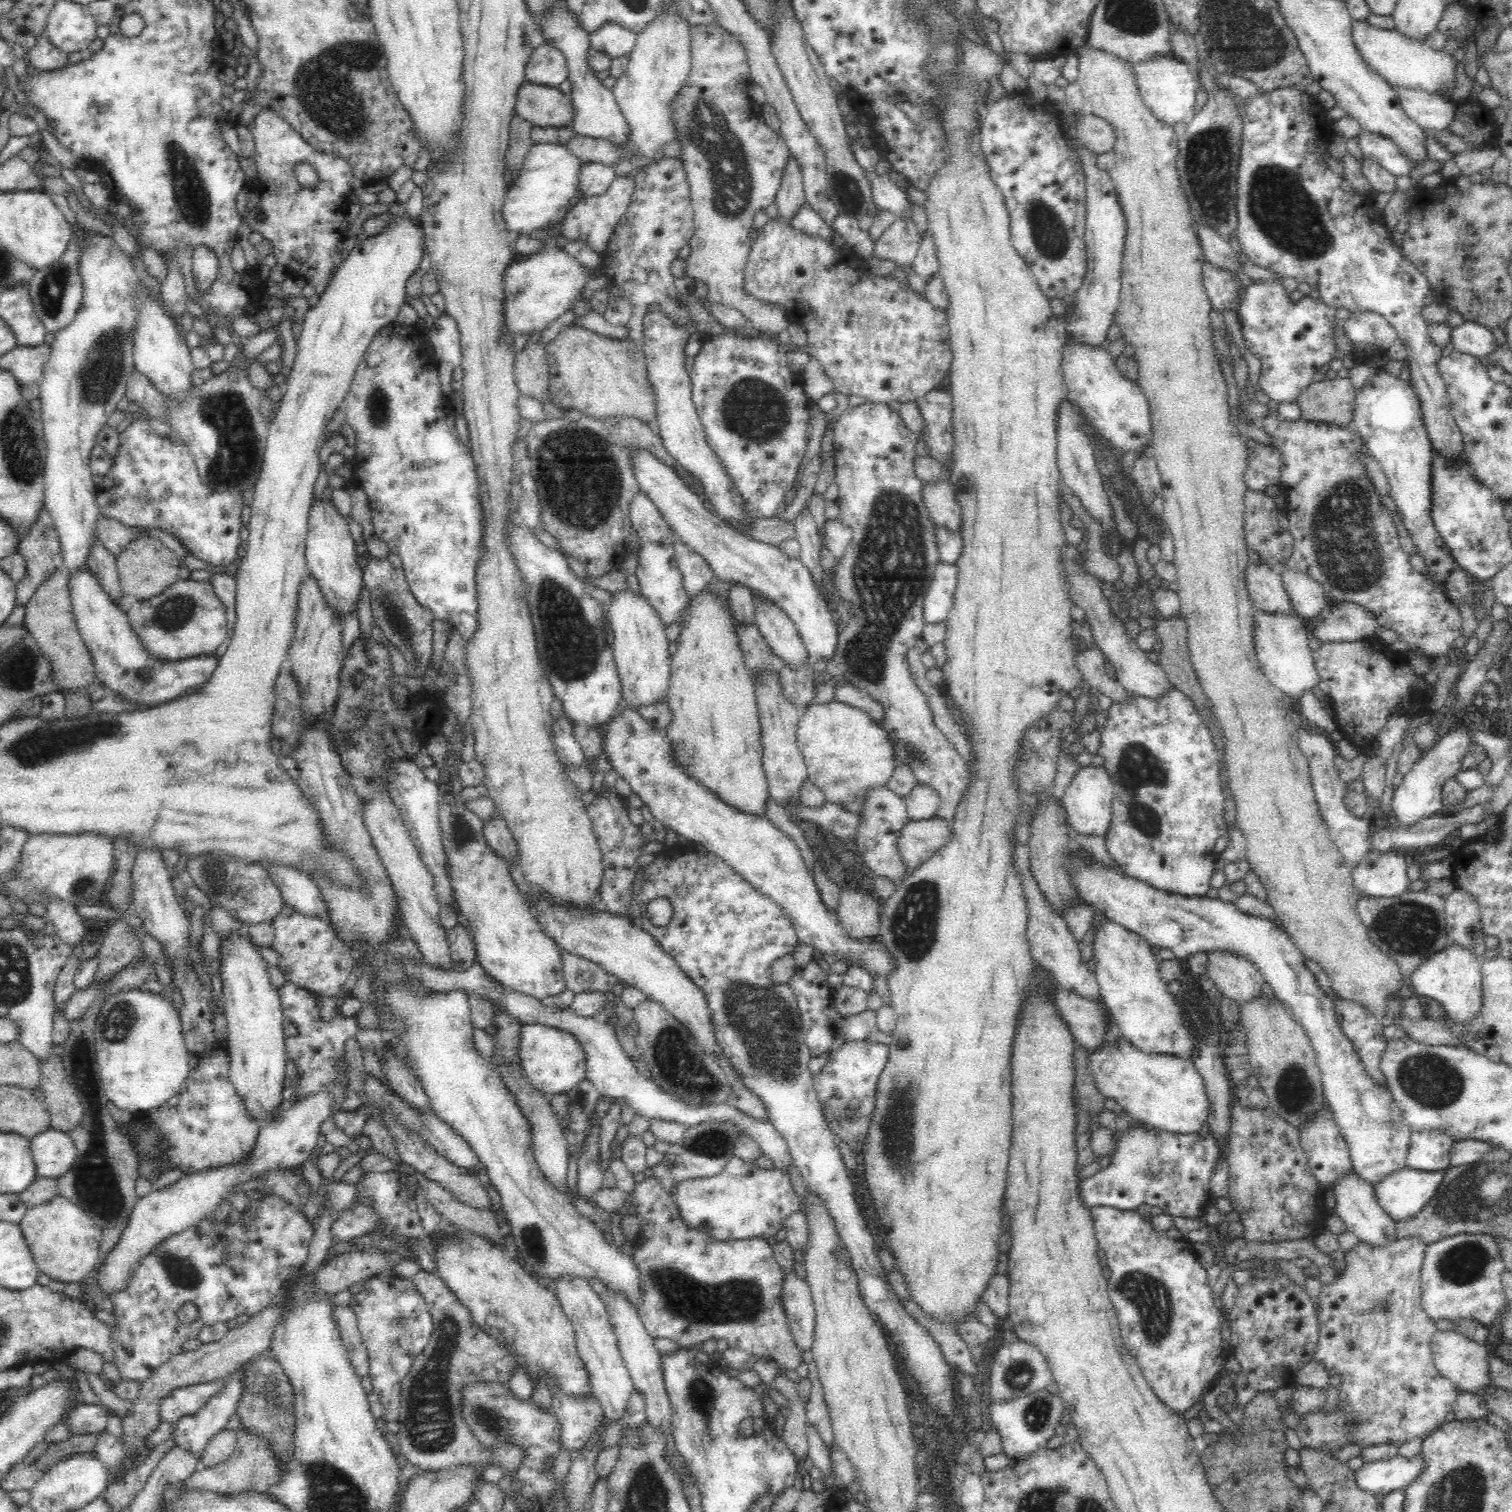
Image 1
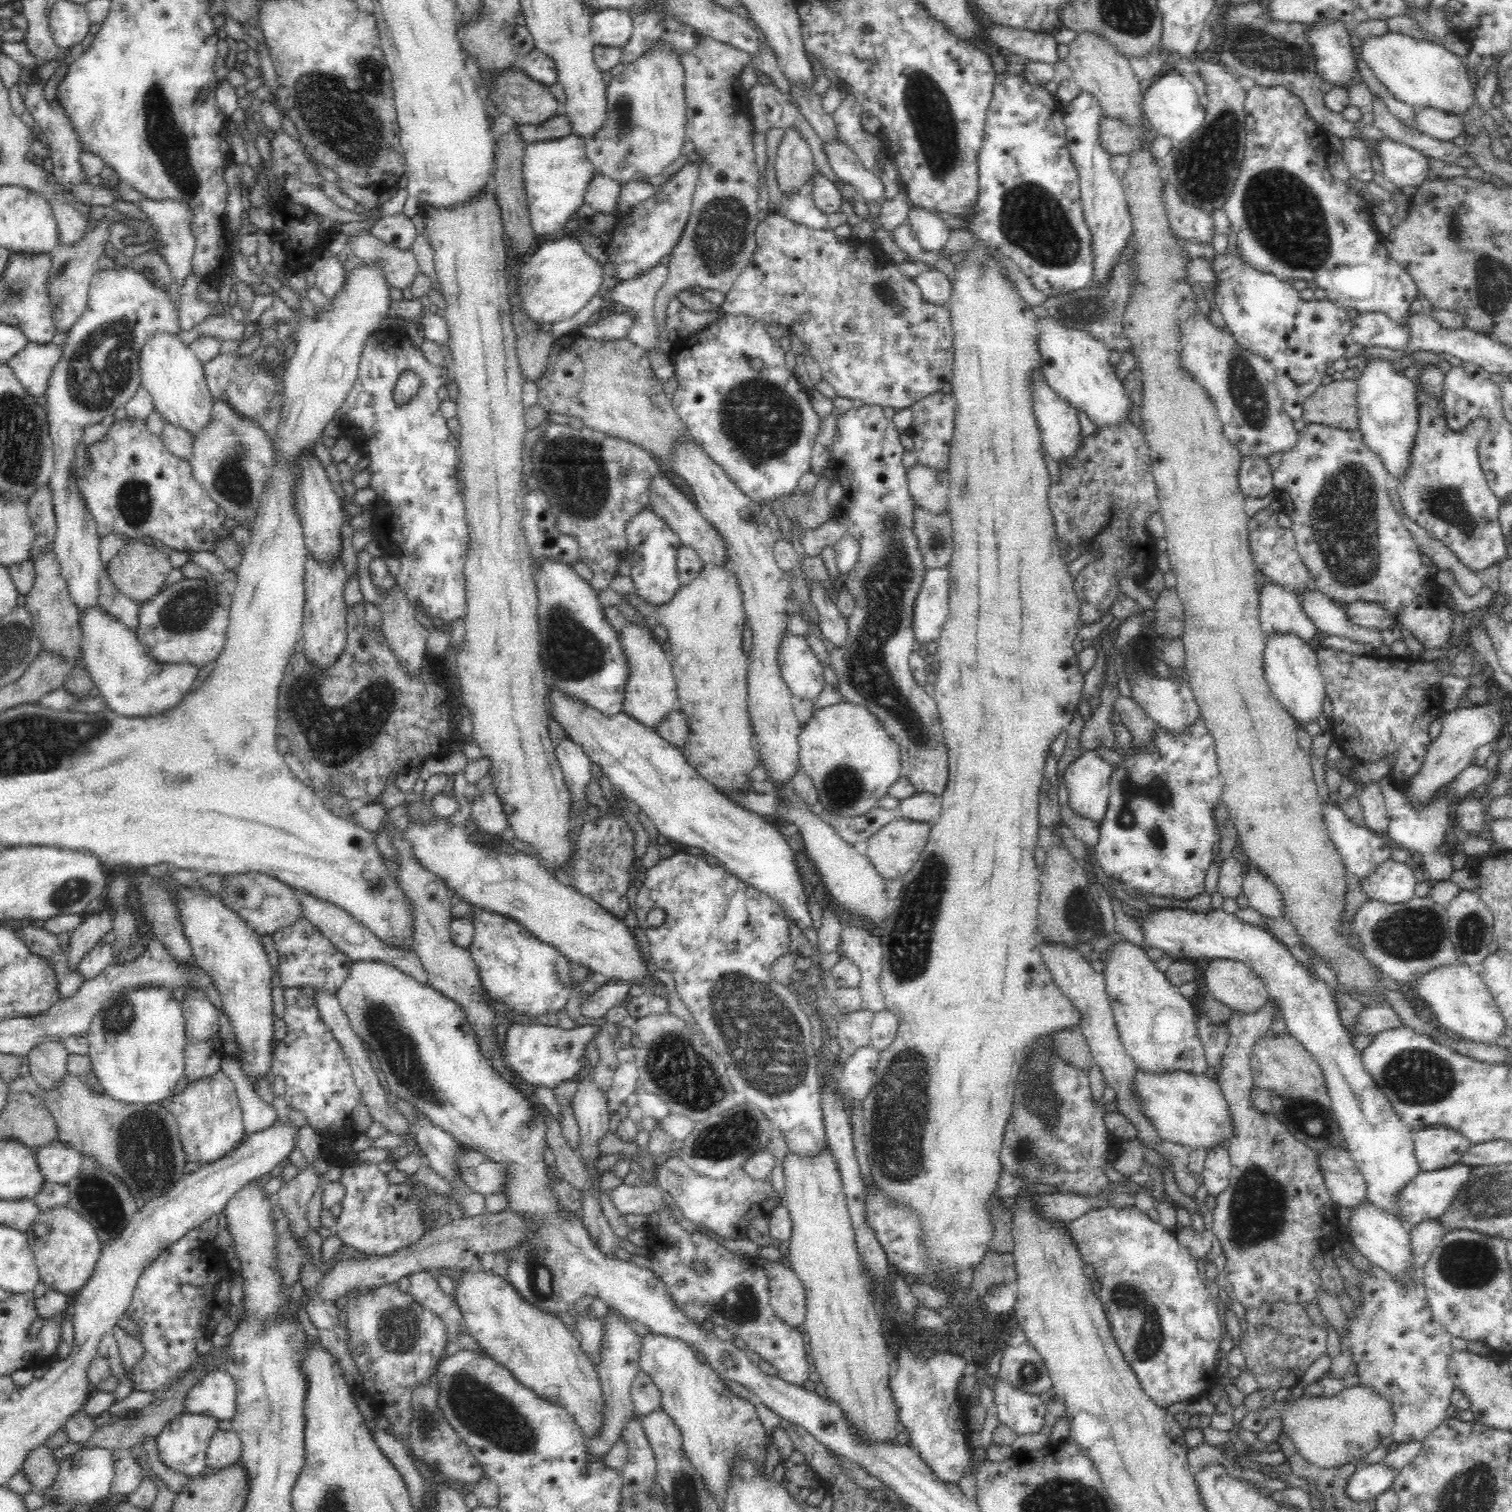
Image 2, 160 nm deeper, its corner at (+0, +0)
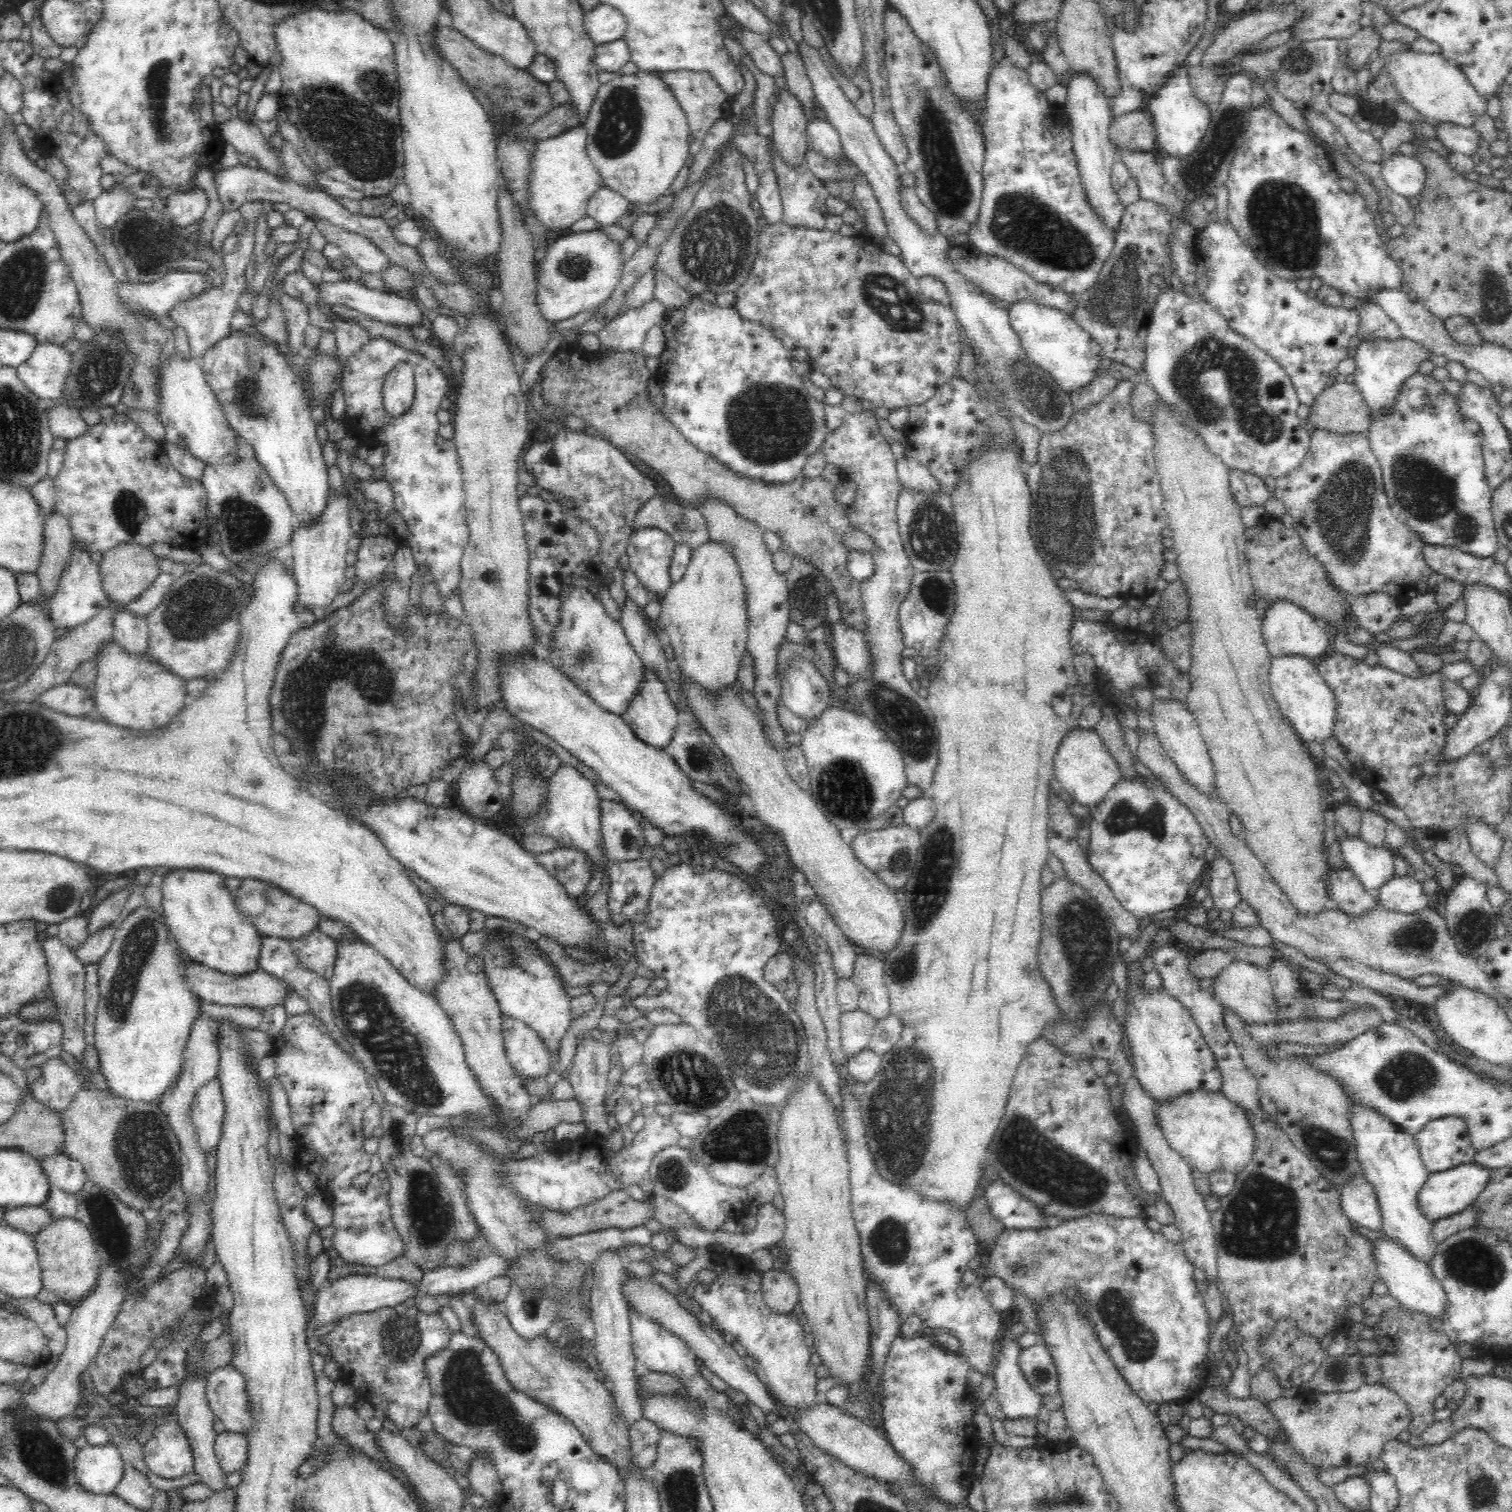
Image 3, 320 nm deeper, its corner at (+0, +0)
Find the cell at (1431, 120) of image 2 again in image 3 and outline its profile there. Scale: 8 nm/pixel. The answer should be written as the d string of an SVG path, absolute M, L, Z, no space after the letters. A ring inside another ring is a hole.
M1438 123L1437 139L1452 153L1462 153L1472 157L1477 153L1479 134L1473 127L1463 127L1452 123Z

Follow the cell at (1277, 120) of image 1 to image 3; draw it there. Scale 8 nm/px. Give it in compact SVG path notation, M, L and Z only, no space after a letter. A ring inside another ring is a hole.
M1268 100L1262 107L1251 109L1246 138L1230 164L1225 182L1229 192L1227 220L1258 261L1286 281L1320 277L1324 288L1331 288L1350 301L1368 299L1379 289L1399 289L1404 282L1402 272L1388 256L1366 200L1358 192L1346 193L1341 189L1340 176L1329 155L1306 133L1286 124Z

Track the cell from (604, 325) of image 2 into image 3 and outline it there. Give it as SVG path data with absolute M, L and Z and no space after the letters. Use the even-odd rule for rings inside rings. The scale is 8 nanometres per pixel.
M654 299L650 304L631 308L626 314L616 316L597 334L600 350L642 353L648 330L660 326L666 316L666 307Z

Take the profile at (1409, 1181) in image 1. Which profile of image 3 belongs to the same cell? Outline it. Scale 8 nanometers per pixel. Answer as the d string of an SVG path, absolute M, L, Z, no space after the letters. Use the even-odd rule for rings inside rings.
M1468 1163L1449 1168L1442 1172L1430 1173L1425 1185L1418 1193L1418 1204L1422 1213L1430 1221L1448 1218L1472 1206L1477 1196L1485 1190L1491 1177L1492 1169L1480 1164Z

